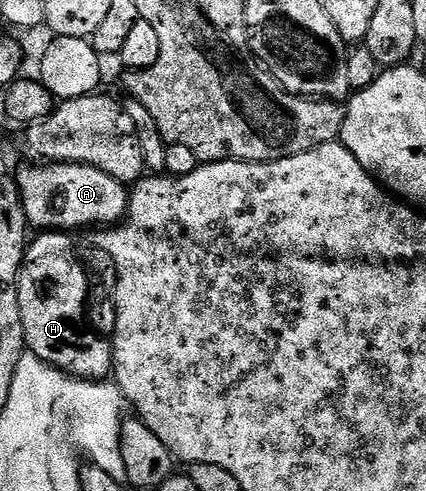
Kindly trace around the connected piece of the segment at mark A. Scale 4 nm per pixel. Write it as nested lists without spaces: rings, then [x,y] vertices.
[[[52,162],[50,164],[27,164],[23,171],[18,171],[17,181],[19,183],[19,200],[23,204],[23,211],[27,217],[28,223],[32,227],[40,226],[38,229],[43,232],[79,232],[84,228],[110,228],[126,219],[127,204],[129,201],[129,190],[122,182],[118,182],[113,176],[101,172],[92,166],[77,164],[76,162]]]

